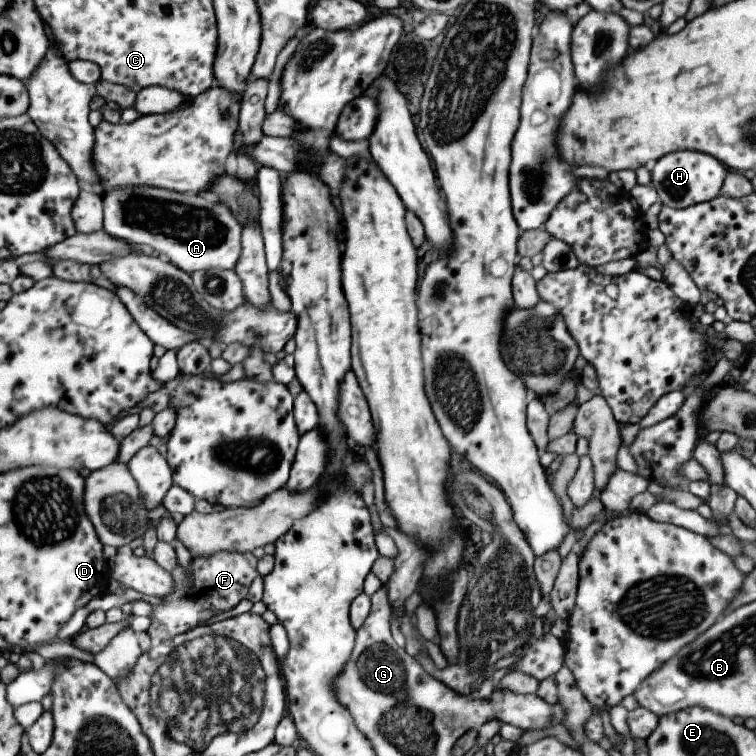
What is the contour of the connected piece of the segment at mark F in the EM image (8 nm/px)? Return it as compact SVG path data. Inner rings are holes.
M219 550L211 556L195 556L191 554L190 573L186 574L180 564L169 572L173 578L173 590L167 596L159 598L161 604L151 606L150 624L146 629L150 638L150 646L169 640L174 636L189 632L221 612L227 612L247 596L249 585L258 575L255 566L257 560L251 552L225 552Z

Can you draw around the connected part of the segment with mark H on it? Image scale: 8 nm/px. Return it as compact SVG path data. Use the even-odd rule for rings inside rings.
M691 150L673 151L649 164L650 183L661 205L673 209L707 202L719 195L727 168L711 155Z

